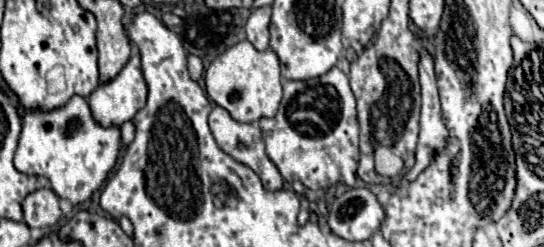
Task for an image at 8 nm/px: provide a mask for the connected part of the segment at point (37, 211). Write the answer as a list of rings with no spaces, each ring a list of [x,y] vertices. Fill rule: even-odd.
[[[40,188],[28,194],[22,208],[24,208],[24,222],[30,228],[50,228],[62,216],[60,198],[50,188]]]

